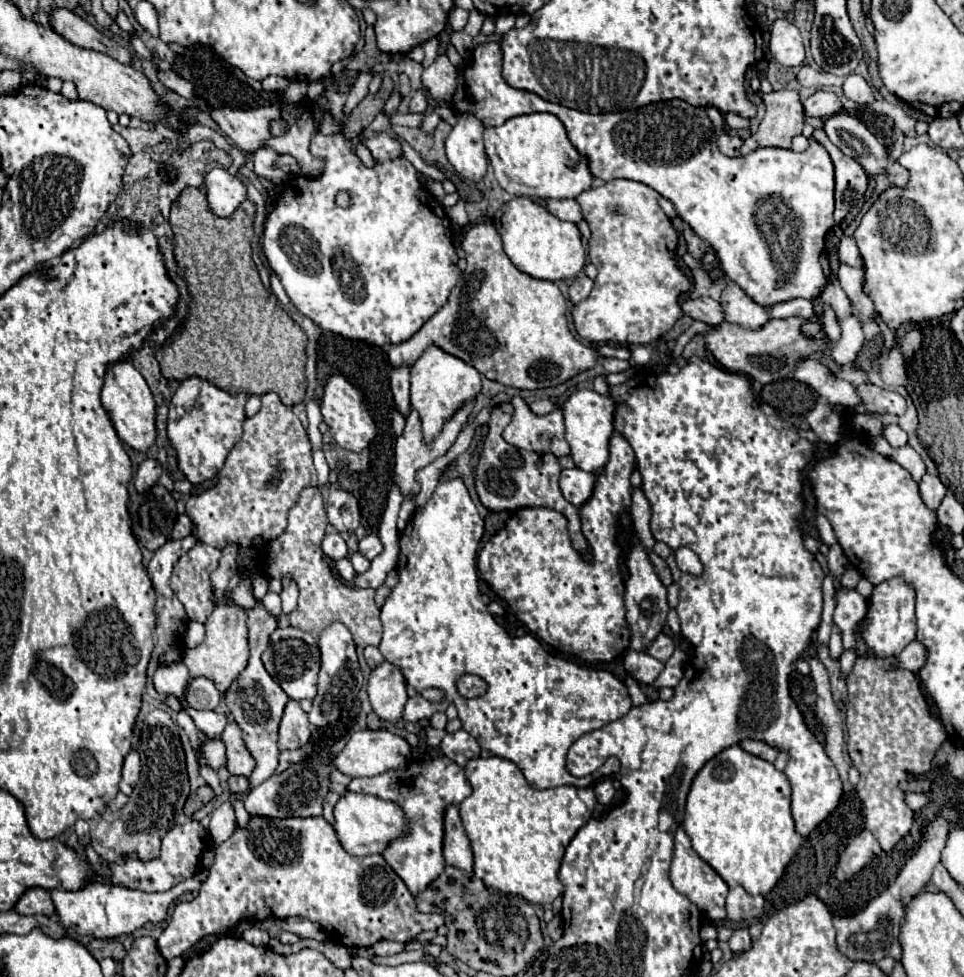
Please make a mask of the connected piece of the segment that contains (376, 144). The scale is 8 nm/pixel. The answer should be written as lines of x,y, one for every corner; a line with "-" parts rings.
379,133
377,137
359,137
359,141
371,151
373,159
385,161
385,159
397,159
403,157
403,147
397,139
391,139
387,133

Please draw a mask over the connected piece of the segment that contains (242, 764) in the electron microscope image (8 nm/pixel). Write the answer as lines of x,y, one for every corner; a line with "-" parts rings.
231,721
221,737
227,745
227,771
231,775
249,775
255,769
255,759
251,757
251,753
243,743
239,725

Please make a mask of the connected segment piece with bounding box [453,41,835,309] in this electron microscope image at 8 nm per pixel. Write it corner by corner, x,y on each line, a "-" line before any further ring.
499,41
479,45
473,51
471,65
461,71
461,77
457,81
453,107
461,113
473,113
479,121
483,121
485,127
503,125
507,119
517,115
529,115
539,111
553,113
565,125
573,147
583,157
587,157
589,171
593,177
603,181
619,177
635,179
659,191
675,205
679,217
715,249
723,273
733,279
733,283
737,283
755,303
767,309
795,297
815,299
827,285
819,255
825,247
827,231
835,225
833,163
829,161
829,153
825,153
825,149
813,139
805,153
795,153
791,149
757,149
747,157
725,157
719,149
715,149
715,129
705,109
693,107
681,99
649,103
635,111
599,115
573,111
563,105
553,105
537,97
535,93
513,89
503,81

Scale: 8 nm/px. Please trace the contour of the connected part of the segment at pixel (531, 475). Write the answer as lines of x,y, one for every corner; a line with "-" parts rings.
501,403
491,411
491,421
489,421
489,431
483,439
483,451
479,457
479,465
475,469
475,487
481,503
489,511
517,511
523,507
553,507
561,511
569,519
569,535
573,547
581,553
583,559
591,559
589,555
589,543
581,533
581,523
579,523
579,509
573,507
565,497
561,495
559,489
559,475
561,467
559,461
553,453
535,453
535,451
525,451
509,445
501,433
509,425
513,417
513,407
511,403

